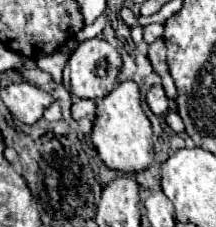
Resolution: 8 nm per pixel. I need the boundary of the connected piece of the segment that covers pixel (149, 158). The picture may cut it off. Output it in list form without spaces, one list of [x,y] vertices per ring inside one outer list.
[[[131,81],[117,85],[105,99],[97,103],[97,119],[93,123],[91,141],[99,159],[119,173],[137,173],[153,163],[151,121],[141,109],[139,87]]]

